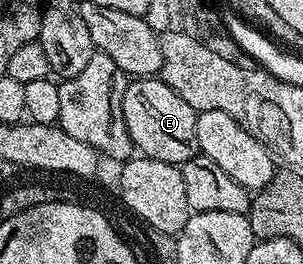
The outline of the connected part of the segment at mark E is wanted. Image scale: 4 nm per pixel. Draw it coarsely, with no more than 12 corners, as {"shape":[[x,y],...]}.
{"shape":[[158,76],[127,81],[124,124],[141,157],[199,153],[199,111]]}

